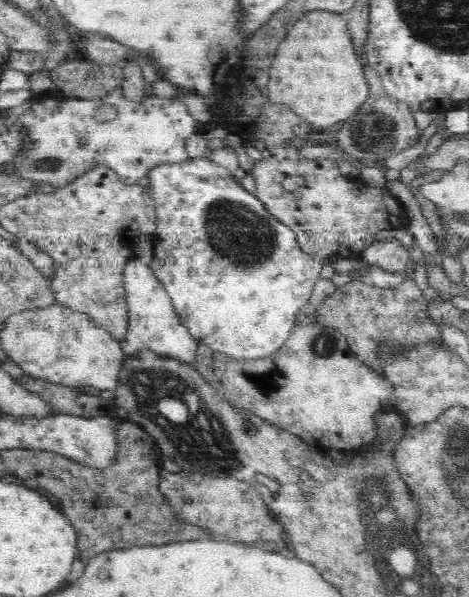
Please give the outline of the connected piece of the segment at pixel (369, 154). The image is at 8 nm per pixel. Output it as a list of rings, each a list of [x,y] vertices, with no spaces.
[[[363,65],[363,67],[370,91],[365,103],[362,103],[353,115],[344,120],[343,126],[334,134],[335,139],[333,141],[338,141],[336,144],[325,143],[321,148],[319,145],[303,146],[298,149],[298,153],[302,157],[307,159],[331,159],[337,164],[343,160],[349,161],[351,159],[360,166],[379,166],[387,161],[391,155],[401,153],[403,149],[409,149],[409,147],[419,143],[420,135],[419,131],[417,131],[417,125],[415,125],[415,141],[411,141],[411,143],[409,141],[399,141],[399,139],[393,141],[391,134],[395,131],[395,119],[392,116],[397,117],[397,113],[399,113],[399,117],[407,115],[408,108],[406,104],[395,100],[383,89],[379,75],[369,65]]]

